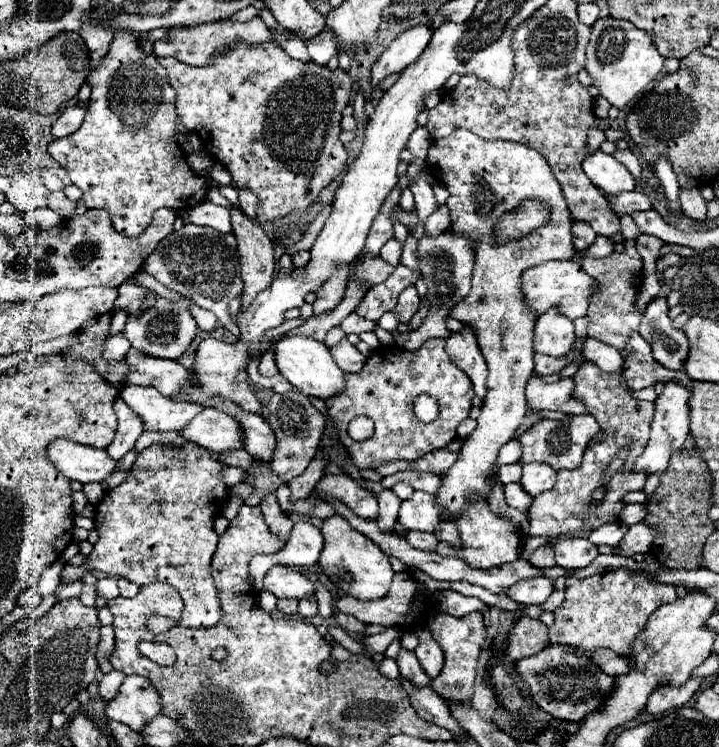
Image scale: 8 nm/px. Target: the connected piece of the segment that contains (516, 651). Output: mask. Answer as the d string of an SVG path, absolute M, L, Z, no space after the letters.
M520 617L510 635L508 635L508 647L506 647L506 661L518 661L530 655L540 653L548 645L548 627L530 617Z

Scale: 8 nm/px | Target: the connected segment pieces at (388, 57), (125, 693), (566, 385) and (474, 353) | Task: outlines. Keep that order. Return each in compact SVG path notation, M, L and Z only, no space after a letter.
M418 25L400 33L396 41L392 41L390 47L380 55L380 59L376 59L372 67L372 87L378 87L388 75L398 73L414 63L416 57L420 57L420 53L426 49L430 37L432 29L428 25Z
M128 675L118 689L118 695L108 701L106 717L140 731L152 717L160 713L160 697L148 679Z
M532 377L526 385L526 399L532 409L550 409L562 411L568 415L588 413L586 405L574 397L574 381L560 379L556 383L544 383L538 377Z
M466 329L462 333L452 333L452 337L446 339L446 353L450 359L470 377L474 395L484 399L486 397L486 361L476 345L476 337L472 337L472 329Z

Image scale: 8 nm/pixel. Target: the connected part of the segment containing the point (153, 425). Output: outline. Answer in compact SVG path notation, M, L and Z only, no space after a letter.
M126 385L120 397L144 417L146 431L180 431L196 413L202 411L202 405L178 403L170 397L164 397L156 389Z

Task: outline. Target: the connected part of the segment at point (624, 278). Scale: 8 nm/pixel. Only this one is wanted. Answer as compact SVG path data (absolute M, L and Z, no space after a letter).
M634 241L624 243L622 253L610 253L604 259L594 259L594 257L582 257L580 265L584 271L598 283L598 289L592 297L588 297L588 337L594 337L598 341L604 341L608 345L614 345L618 351L624 351L624 345L628 343L628 337L632 329L638 329L640 325L640 315L634 309L634 297L640 285L642 277L642 257L638 255Z

